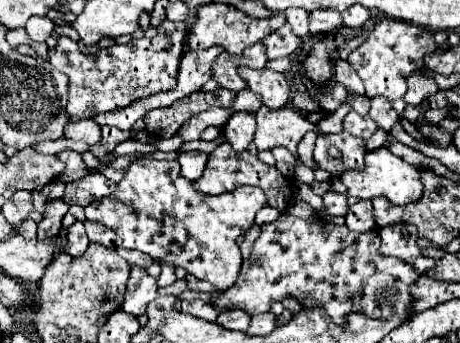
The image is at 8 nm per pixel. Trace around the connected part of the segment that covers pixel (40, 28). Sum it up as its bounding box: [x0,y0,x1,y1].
[27,17,55,42]

